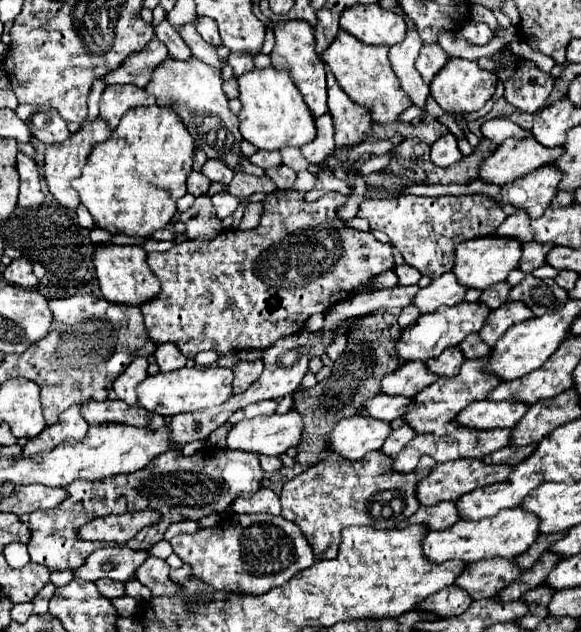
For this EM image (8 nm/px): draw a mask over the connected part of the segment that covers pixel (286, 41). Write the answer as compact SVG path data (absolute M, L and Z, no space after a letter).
M294 20L294 22L286 22L284 26L276 26L274 34L276 34L276 46L270 54L272 66L292 72L294 82L300 88L300 92L302 92L310 112L314 114L314 118L326 114L328 112L328 106L326 106L326 74L324 74L324 62L318 58L318 54L314 50L314 30L312 30L312 26L306 26L306 22L302 22L302 20Z

